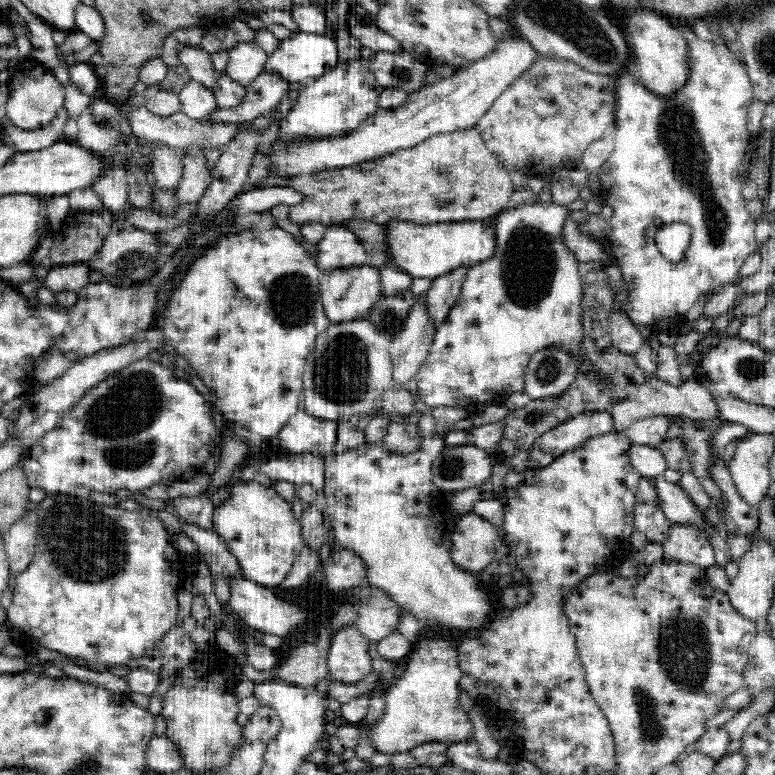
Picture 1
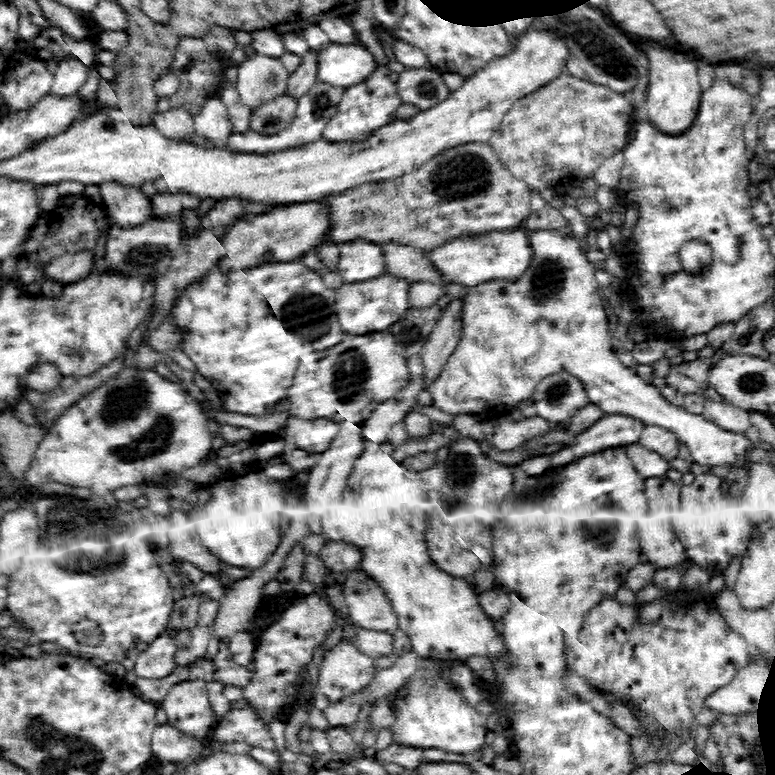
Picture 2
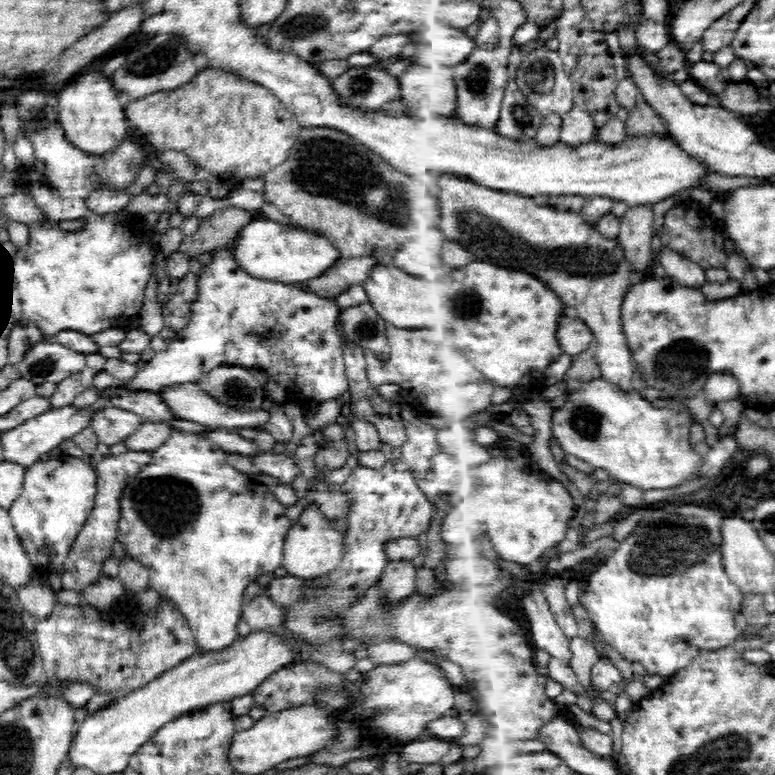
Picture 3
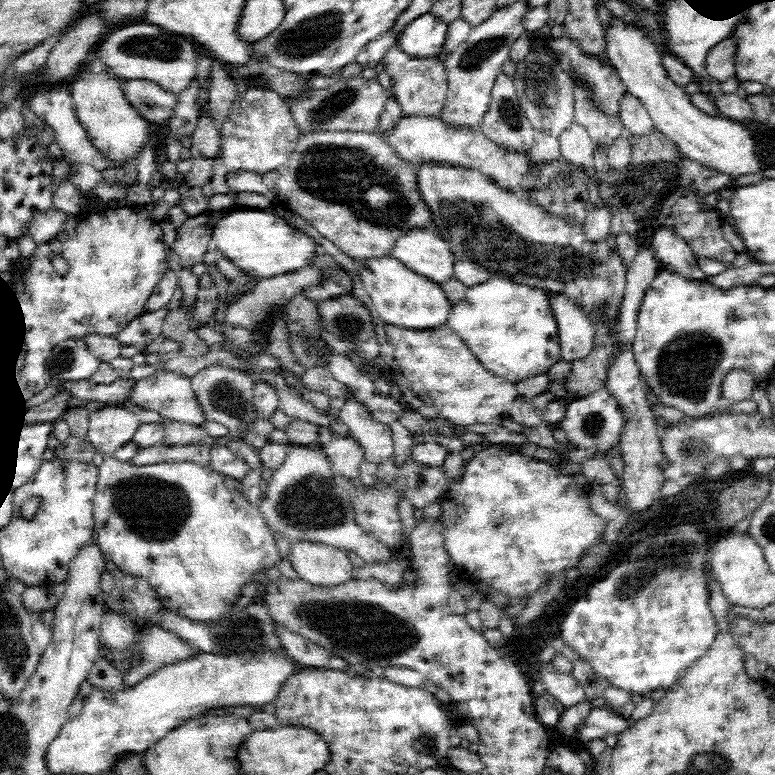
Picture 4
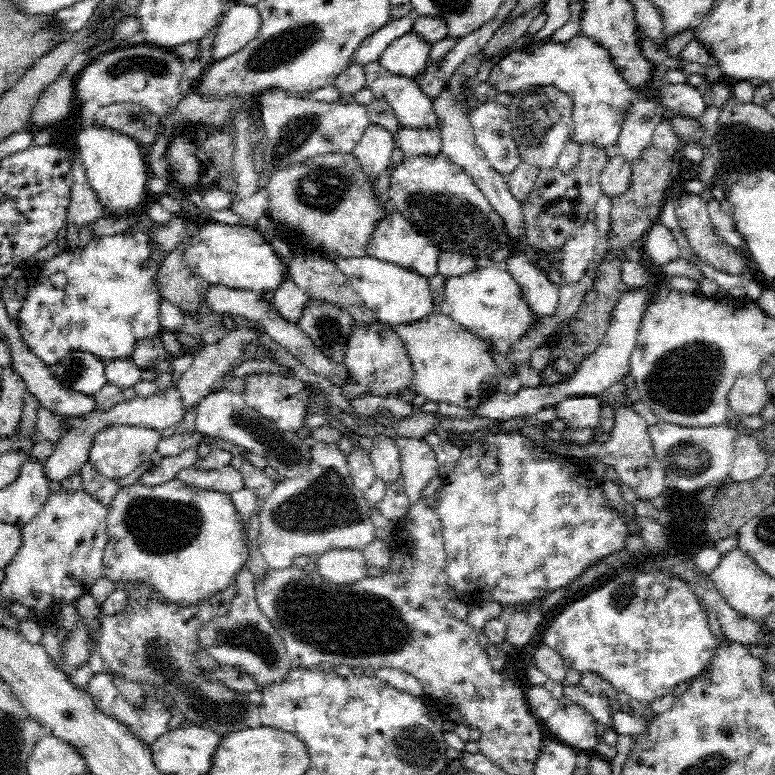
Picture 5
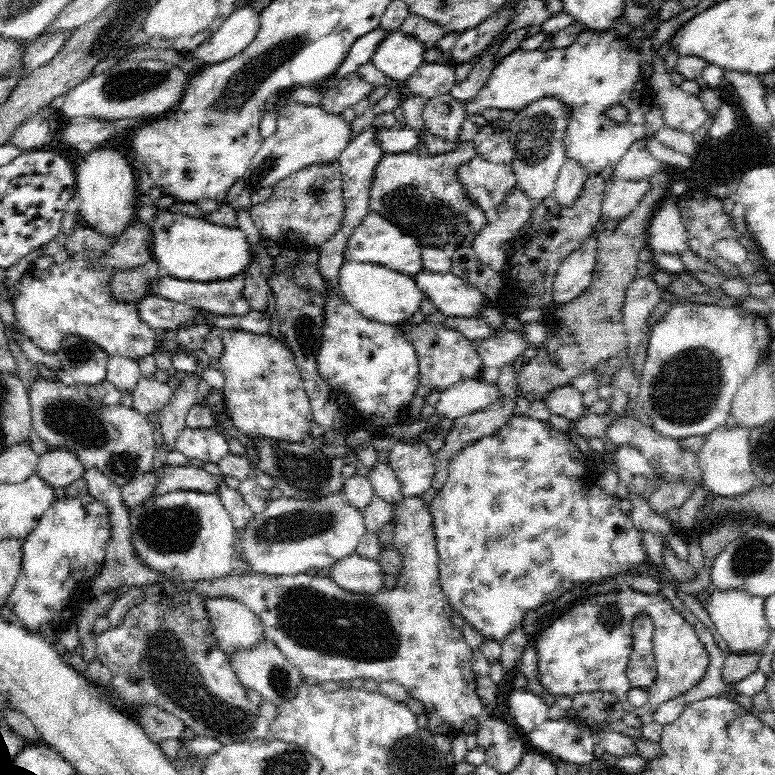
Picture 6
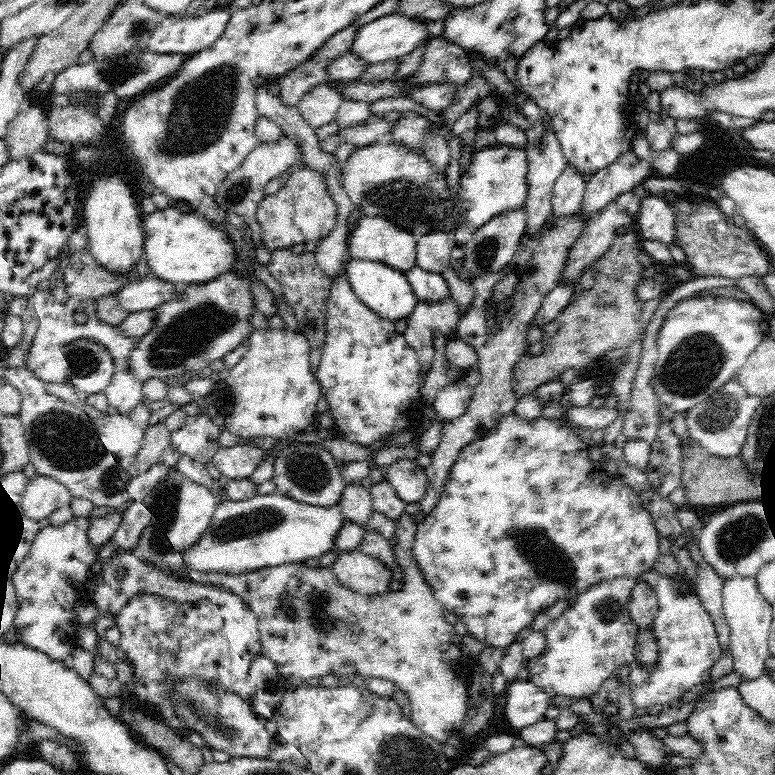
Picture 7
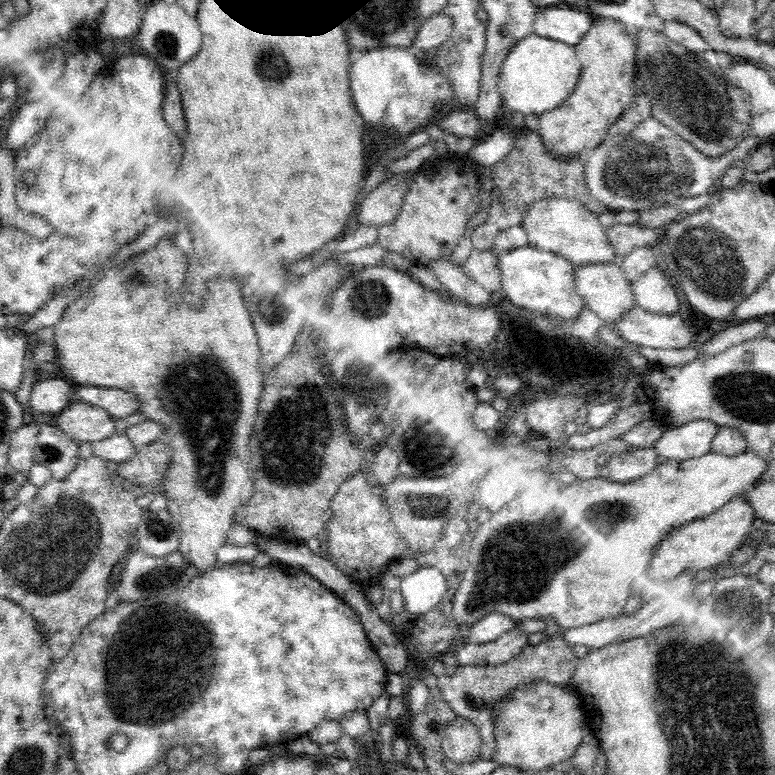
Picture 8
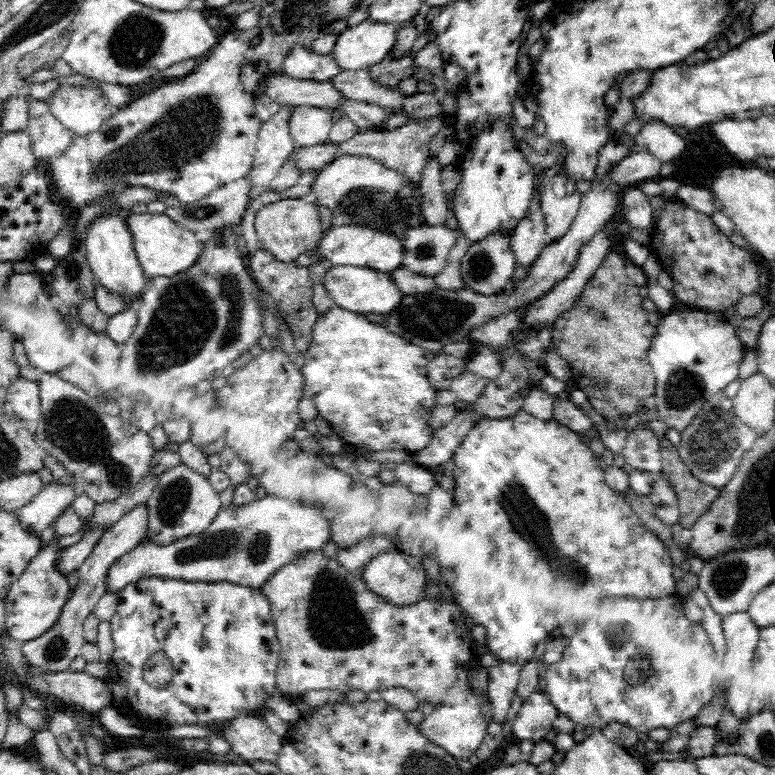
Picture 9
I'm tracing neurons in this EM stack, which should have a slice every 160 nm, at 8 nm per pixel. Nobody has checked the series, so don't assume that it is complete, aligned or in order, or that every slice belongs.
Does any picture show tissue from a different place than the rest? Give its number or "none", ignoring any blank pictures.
8

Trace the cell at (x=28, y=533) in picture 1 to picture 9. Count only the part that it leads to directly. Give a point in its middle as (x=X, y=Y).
(x=747, y=694)

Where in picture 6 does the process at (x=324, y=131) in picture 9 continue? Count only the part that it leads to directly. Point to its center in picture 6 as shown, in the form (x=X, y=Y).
(x=349, y=91)

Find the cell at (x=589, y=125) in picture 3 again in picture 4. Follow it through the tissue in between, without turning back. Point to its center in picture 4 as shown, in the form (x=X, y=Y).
(x=576, y=147)

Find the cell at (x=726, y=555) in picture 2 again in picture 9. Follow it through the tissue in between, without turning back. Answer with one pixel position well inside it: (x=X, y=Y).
(x=34, y=602)

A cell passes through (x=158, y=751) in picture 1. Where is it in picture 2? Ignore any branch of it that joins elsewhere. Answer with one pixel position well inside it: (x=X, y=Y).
(x=171, y=746)

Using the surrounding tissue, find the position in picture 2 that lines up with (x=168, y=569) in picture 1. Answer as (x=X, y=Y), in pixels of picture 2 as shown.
(x=155, y=559)

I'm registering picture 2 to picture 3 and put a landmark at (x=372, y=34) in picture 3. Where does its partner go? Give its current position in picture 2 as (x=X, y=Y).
(x=429, y=48)

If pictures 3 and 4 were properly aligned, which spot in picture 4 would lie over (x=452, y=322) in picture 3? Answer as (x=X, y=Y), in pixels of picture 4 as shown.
(x=470, y=337)

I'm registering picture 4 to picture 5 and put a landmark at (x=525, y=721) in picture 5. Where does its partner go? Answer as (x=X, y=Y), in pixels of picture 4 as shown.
(x=526, y=729)

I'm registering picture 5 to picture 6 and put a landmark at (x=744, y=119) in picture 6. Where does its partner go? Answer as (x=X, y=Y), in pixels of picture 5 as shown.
(x=737, y=120)

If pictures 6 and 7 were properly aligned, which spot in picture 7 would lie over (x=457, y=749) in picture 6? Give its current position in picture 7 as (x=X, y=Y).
(x=456, y=738)

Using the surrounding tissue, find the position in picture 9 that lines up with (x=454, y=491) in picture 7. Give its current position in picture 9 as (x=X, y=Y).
(x=469, y=474)

